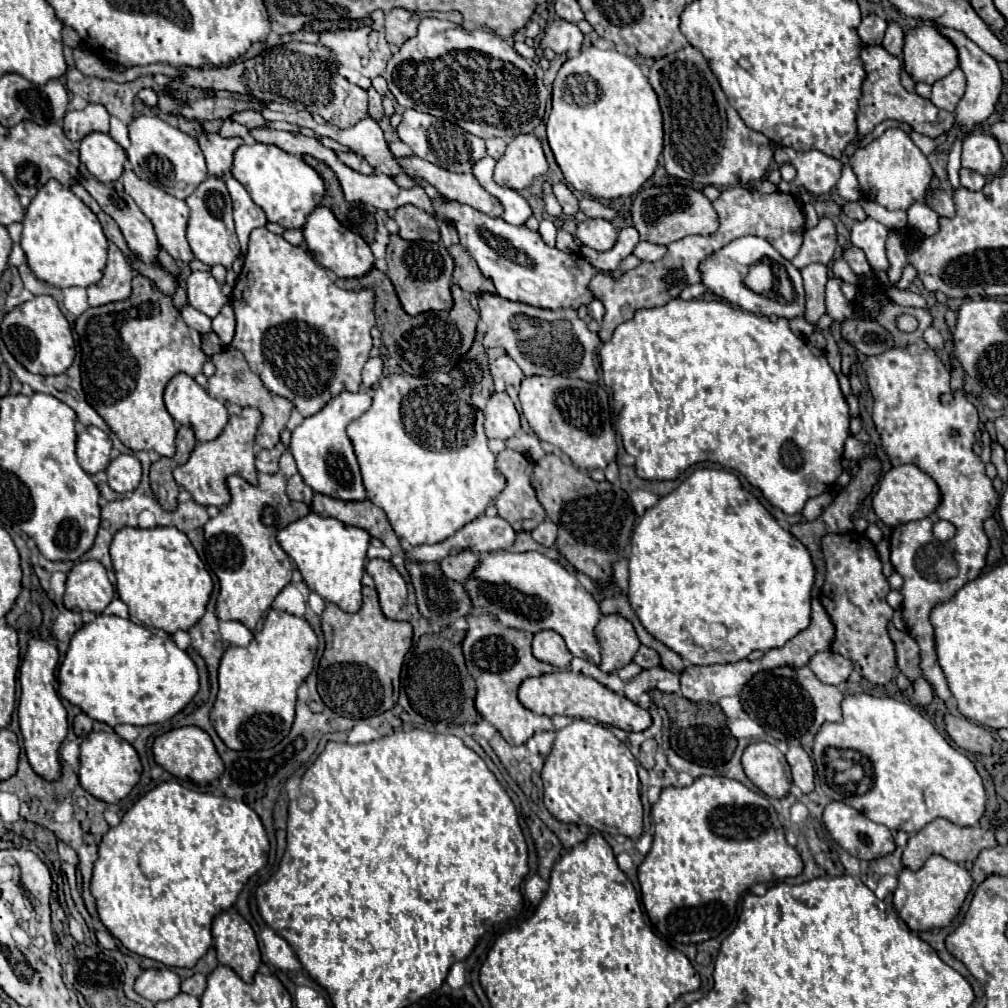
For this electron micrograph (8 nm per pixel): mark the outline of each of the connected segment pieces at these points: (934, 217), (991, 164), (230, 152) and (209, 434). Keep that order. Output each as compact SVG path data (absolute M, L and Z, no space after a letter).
M912 204L908 210L908 226L924 236L932 236L936 234L936 228L940 228L938 214L924 204Z
M970 134L962 146L962 166L982 176L994 176L1002 168L1000 144L990 134Z
M202 134L198 138L198 142L206 156L208 172L218 178L230 170L232 156L234 156L236 148L244 144L242 138L222 138L218 134Z
M176 374L168 384L166 384L166 390L164 390L164 404L166 404L166 410L168 414L178 422L178 424L184 424L184 426L190 426L196 434L196 438L200 438L200 442L208 442L208 440L214 440L220 436L222 428L226 426L228 422L228 412L226 412L226 406L222 400L216 400L212 396L208 396L208 392L204 388L200 388L196 384L196 380L188 374Z

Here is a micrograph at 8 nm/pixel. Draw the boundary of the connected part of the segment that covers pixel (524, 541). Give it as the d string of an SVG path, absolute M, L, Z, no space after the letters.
M518 532L516 534L516 542L510 548L512 552L526 552L526 550L540 550L540 544L536 544L536 540L532 540L532 536L528 532Z

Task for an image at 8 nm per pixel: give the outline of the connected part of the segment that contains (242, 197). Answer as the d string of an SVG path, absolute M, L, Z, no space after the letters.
M228 176L226 178L226 188L230 192L232 198L232 206L234 206L234 224L236 224L236 234L242 246L242 252L246 252L248 248L248 236L254 228L260 228L266 224L266 214L260 206L256 206L250 198L250 194L244 190L244 186L234 178Z

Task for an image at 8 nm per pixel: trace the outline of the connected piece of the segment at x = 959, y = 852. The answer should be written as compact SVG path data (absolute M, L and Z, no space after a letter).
M936 818L928 826L924 826L920 832L910 834L908 844L902 852L902 864L910 870L920 870L922 864L932 854L940 854L940 856L944 856L952 862L968 862L968 860L976 860L976 856L984 848L994 848L994 846L996 846L994 832L988 830L988 828L982 828L980 824L976 824L976 826L956 826L946 818Z

